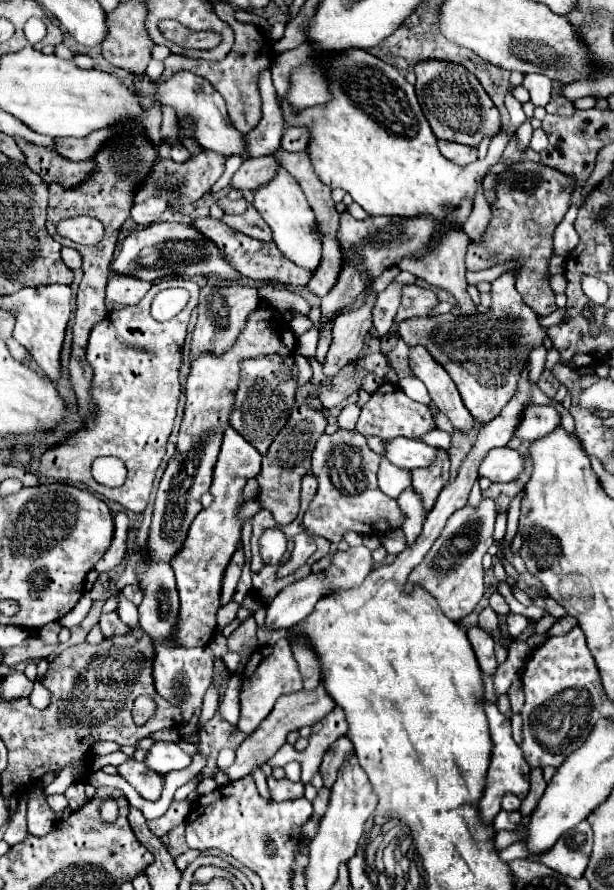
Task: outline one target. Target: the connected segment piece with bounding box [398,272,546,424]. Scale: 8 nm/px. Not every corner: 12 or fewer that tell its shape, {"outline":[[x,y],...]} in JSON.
{"outline":[[514,288],[490,314],[408,318],[478,424],[510,402],[546,330]]}

